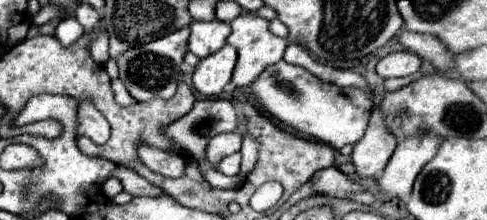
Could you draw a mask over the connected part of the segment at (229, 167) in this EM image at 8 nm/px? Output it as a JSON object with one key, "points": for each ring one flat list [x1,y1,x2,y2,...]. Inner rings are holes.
{"points":[[236,152,236,154,230,154,230,156,222,158,222,160,216,164,216,170,222,172,222,174,228,174,228,176,238,174,238,170,240,170,240,154]]}

